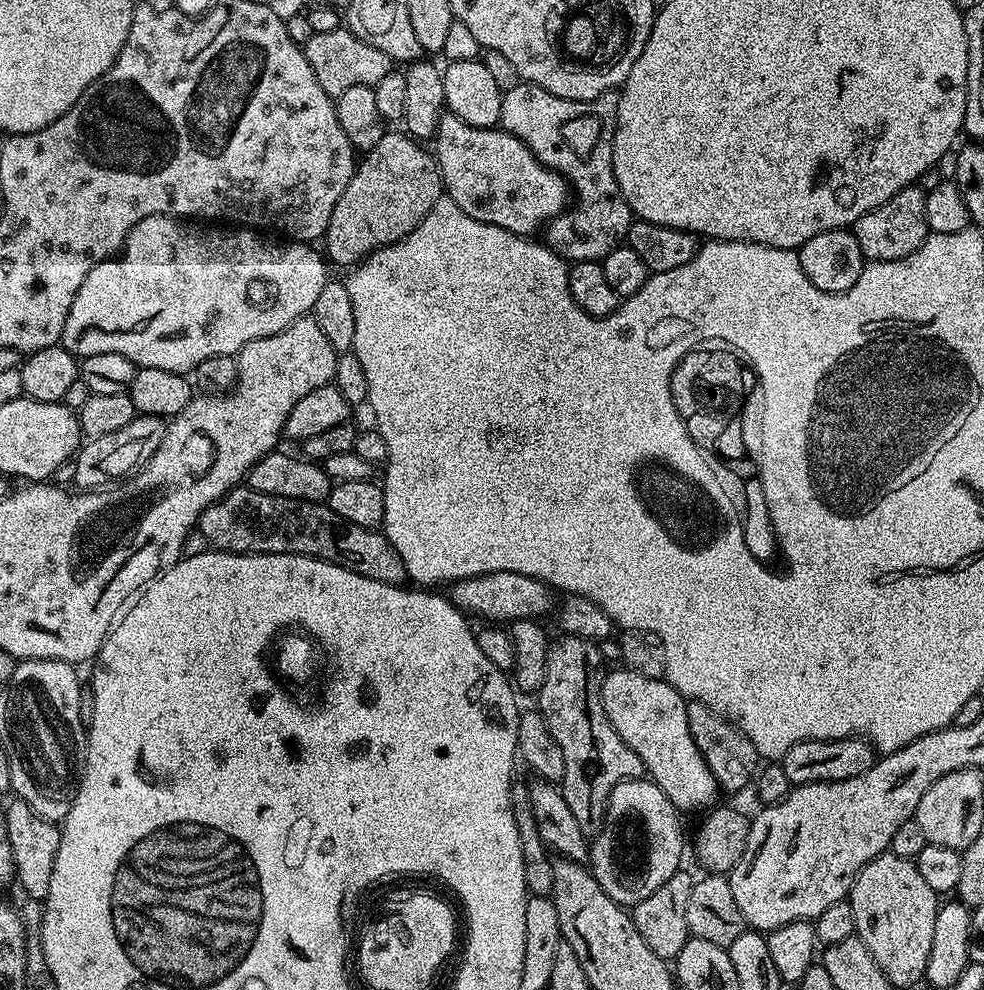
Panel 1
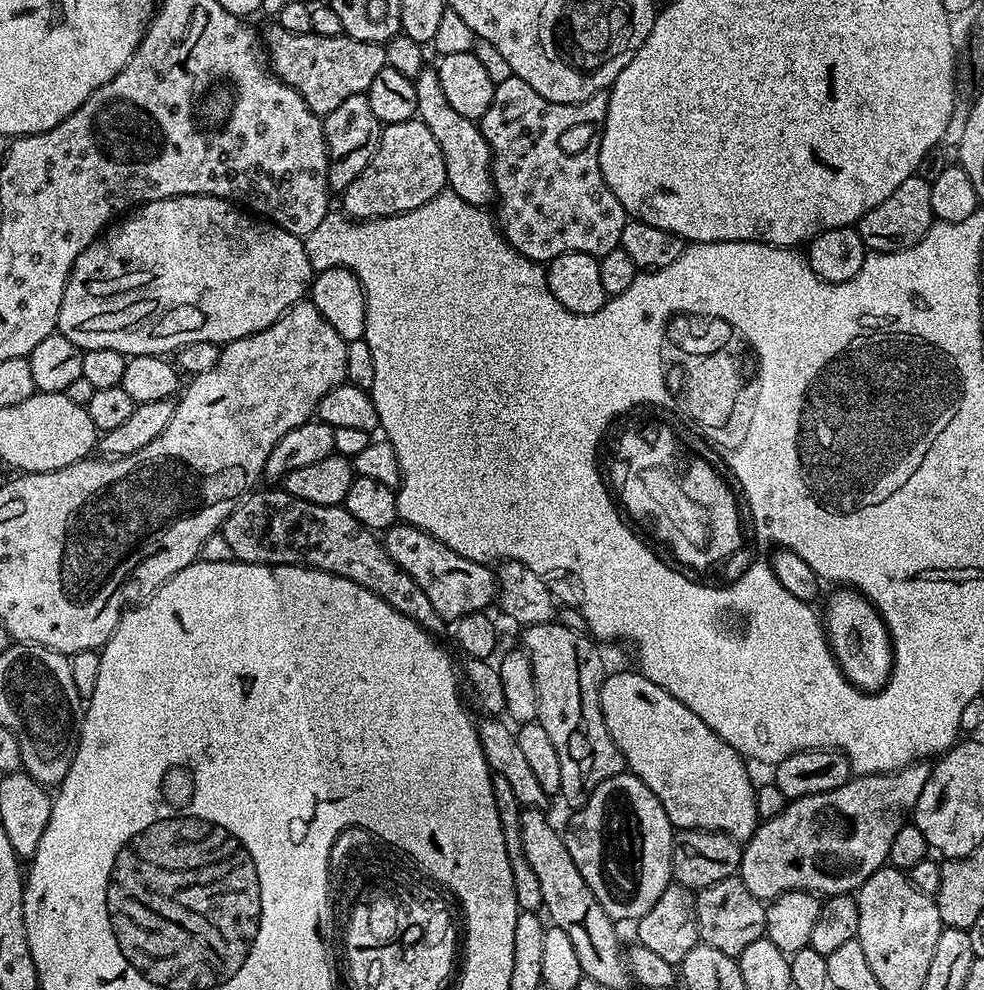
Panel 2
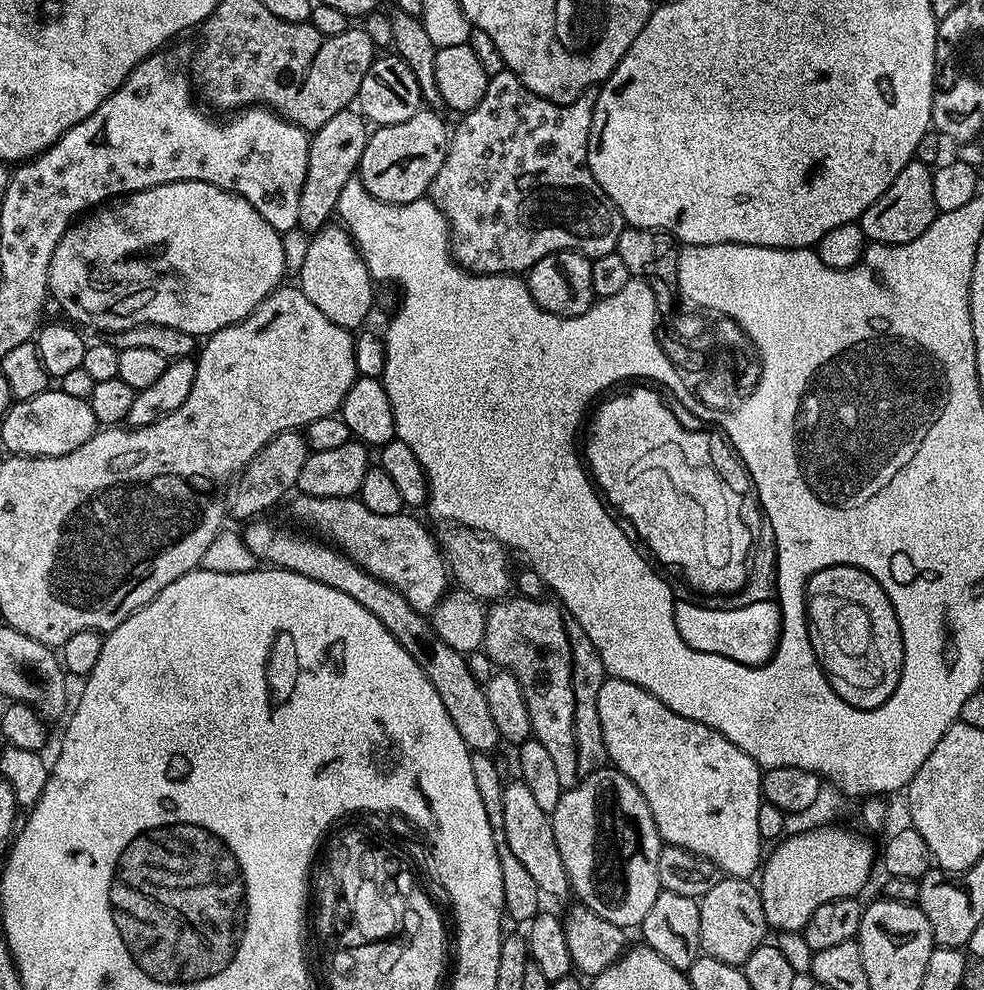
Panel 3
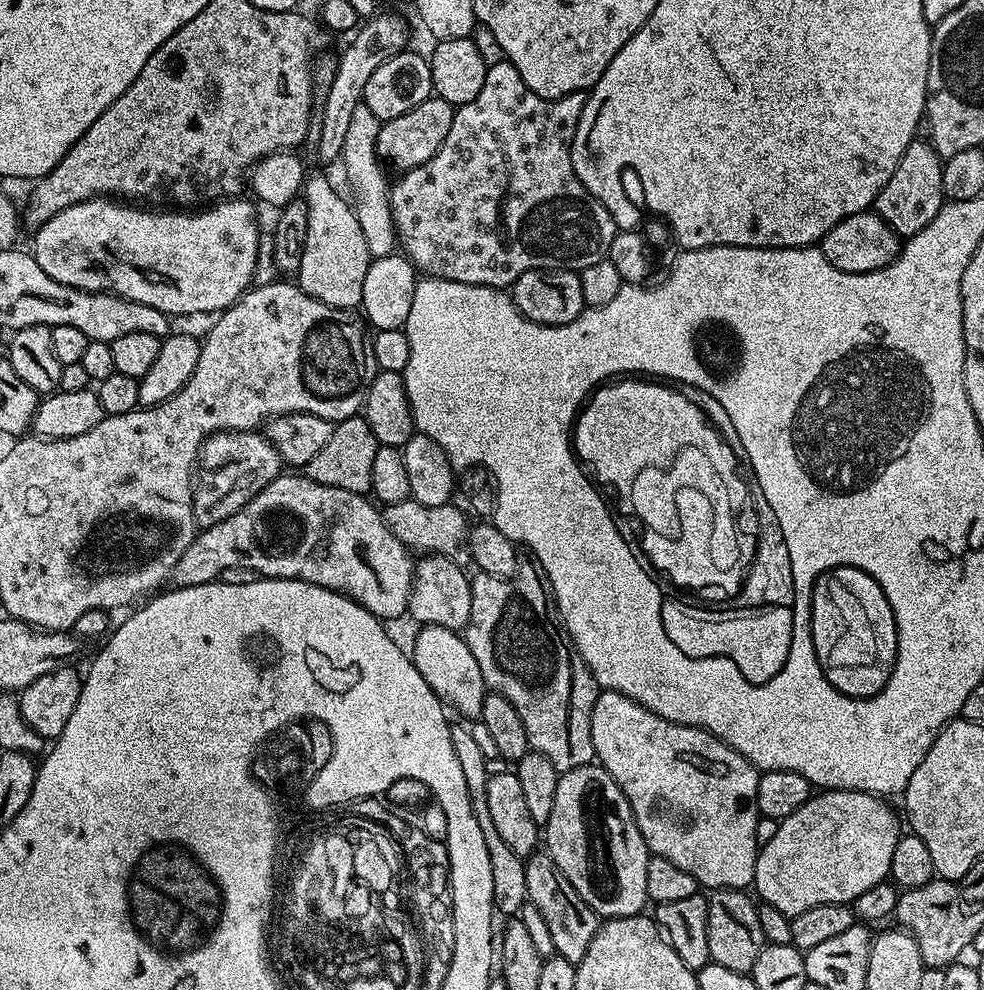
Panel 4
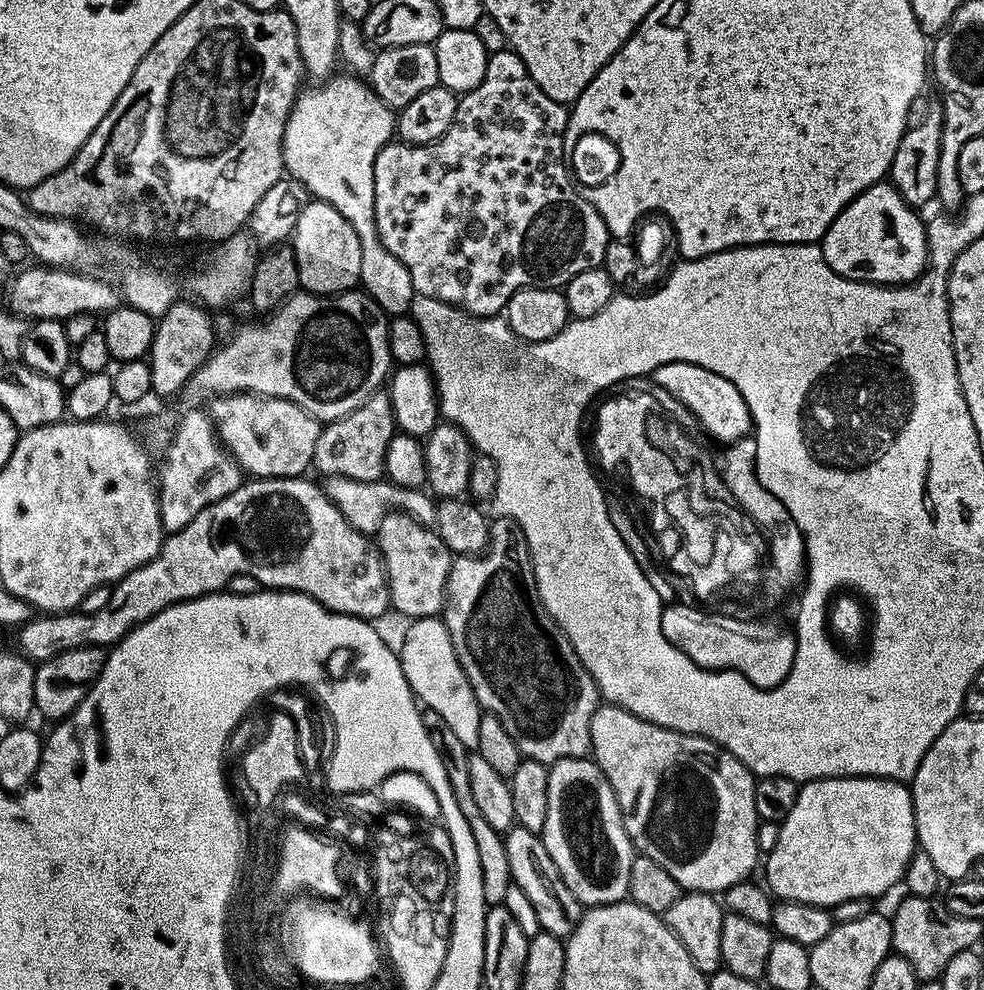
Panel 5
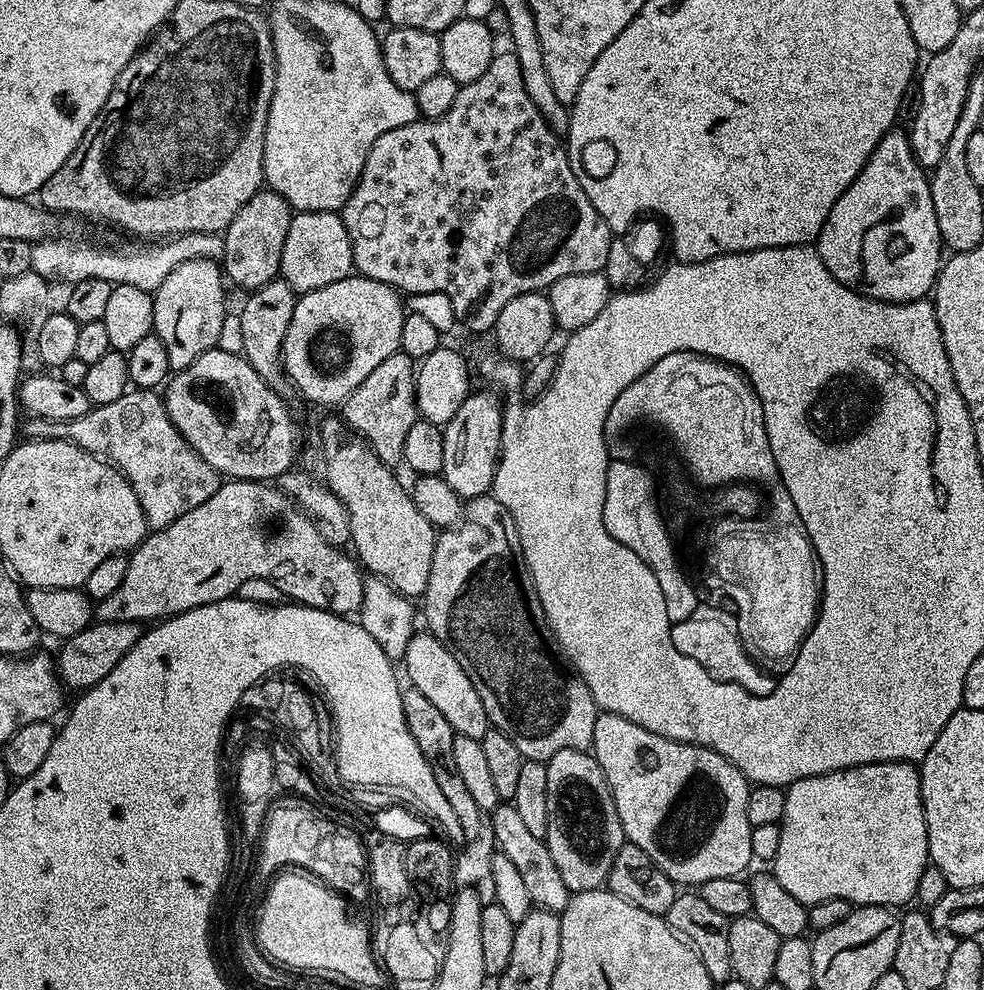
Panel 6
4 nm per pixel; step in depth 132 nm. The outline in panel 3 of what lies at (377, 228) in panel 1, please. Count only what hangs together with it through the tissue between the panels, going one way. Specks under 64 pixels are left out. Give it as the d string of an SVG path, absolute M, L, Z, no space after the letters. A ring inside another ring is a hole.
M436 110L416 112L406 122L377 127L362 150L358 179L375 200L387 204L409 204L431 189L442 162L448 156L449 125L444 125ZM428 111L428 112L427 112Z

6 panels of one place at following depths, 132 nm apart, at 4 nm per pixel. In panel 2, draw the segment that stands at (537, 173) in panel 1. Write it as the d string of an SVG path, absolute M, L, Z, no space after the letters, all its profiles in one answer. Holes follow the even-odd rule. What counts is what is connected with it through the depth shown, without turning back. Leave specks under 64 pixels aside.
M435 67L425 68L414 77L416 86L416 116L434 134L434 142L438 142L438 150L442 150L442 162L446 162L447 187L458 198L471 204L488 206L493 203L492 187L492 152L484 135L480 133L480 125L470 118L462 118L450 102L446 102L446 94L442 91L442 82L438 82Z

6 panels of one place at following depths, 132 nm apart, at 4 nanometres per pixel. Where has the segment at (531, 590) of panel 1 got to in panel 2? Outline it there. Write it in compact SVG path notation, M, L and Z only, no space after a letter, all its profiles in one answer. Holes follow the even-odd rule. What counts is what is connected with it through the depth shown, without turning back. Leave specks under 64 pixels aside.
M397 522L387 529L382 536L384 548L422 586L426 598L430 598L430 606L446 622L460 620L466 614L485 611L488 603L498 596L498 581L493 569L488 564L480 564L470 558L462 558L450 546L443 544L437 536L426 534L420 528L415 528L403 522Z

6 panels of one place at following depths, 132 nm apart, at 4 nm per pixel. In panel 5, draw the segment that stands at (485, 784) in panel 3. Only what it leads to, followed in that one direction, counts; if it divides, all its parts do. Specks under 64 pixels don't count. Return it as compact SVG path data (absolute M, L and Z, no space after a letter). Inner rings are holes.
M428 710L423 713L423 718L424 725L427 726L430 738L434 742L434 750L438 750L438 754L446 766L446 778L450 778L454 799L458 801L458 806L466 817L466 822L470 822L470 830L474 833L474 843L478 846L478 859L482 861L482 890L486 894L486 902L489 906L503 905L506 890L510 890L512 885L510 861L506 858L503 835L496 832L494 826L486 823L486 818L482 818L478 806L474 803L474 793L470 791L470 766L468 765L470 752L464 748L461 739L450 730L450 726L446 724L441 714Z

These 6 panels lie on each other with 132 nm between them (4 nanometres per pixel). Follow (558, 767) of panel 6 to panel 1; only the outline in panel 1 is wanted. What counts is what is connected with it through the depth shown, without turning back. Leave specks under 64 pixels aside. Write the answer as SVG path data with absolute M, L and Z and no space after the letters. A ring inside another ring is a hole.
M651 779L623 780L614 786L608 795L604 825L590 844L590 871L615 904L635 906L642 898L650 898L681 867L684 836L676 816L678 809Z

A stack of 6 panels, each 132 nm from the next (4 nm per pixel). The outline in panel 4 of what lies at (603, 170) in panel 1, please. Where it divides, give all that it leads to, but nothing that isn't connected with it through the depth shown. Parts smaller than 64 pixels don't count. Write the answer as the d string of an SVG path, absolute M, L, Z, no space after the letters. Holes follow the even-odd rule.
M503 60L497 64L489 64L486 70L486 82L482 82L482 90L478 90L478 98L474 98L474 102L469 104L462 104L456 108L454 118L450 122L450 134L446 134L446 142L442 142L442 146L438 150L438 154L434 154L434 158L430 158L430 162L422 162L422 166L417 168L409 168L395 181L394 179L390 184L390 191L388 193L388 205L392 211L392 225L396 227L396 239L399 247L402 249L403 255L407 256L412 261L413 266L416 268L417 273L423 274L425 277L434 280L449 280L450 282L458 282L459 284L473 284L479 288L498 288L501 290L511 289L512 284L522 274L526 274L535 268L566 268L569 270L579 270L586 266L594 266L594 262L605 259L608 251L610 250L610 242L614 242L617 234L616 223L614 218L610 218L610 214L606 210L606 206L602 206L602 202L595 200L591 194L586 190L586 186L582 186L582 182L576 179L574 174L574 166L572 165L572 139L576 133L578 126L578 118L582 118L582 106L584 105L586 96L584 92L571 92L557 100L547 100L538 94L534 94L534 90L530 90L530 86L526 86L526 82L522 82L522 78L516 72L515 66L509 60Z

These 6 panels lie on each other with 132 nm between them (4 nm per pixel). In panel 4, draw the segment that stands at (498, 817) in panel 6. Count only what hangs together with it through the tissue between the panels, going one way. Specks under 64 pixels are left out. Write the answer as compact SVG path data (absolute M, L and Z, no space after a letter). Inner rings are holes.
M533 854L527 857L524 869L528 903L542 914L542 922L546 922L546 930L550 930L550 939L554 942L555 955L566 958L571 964L579 964L598 927L596 911L576 893L574 886L570 886L551 856Z

